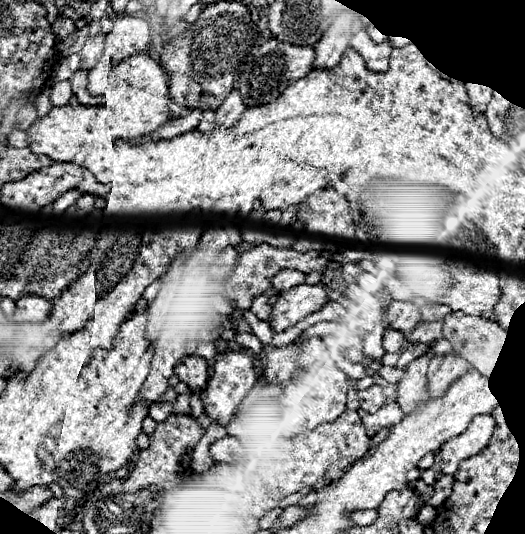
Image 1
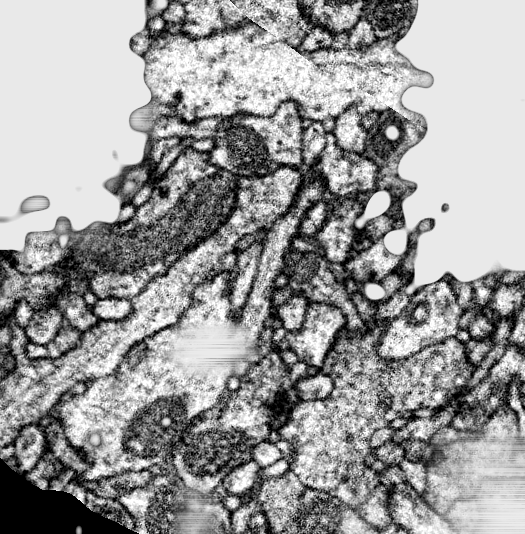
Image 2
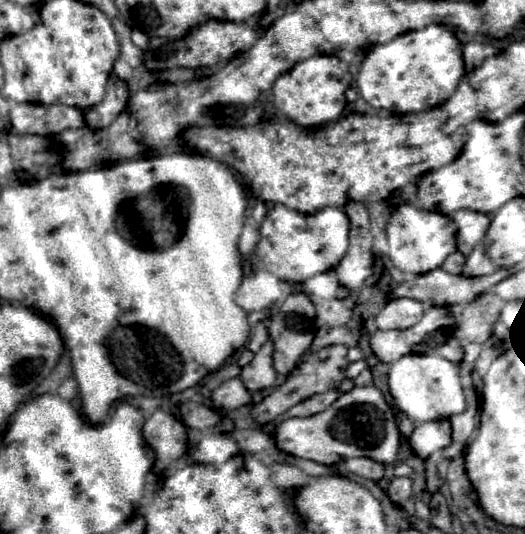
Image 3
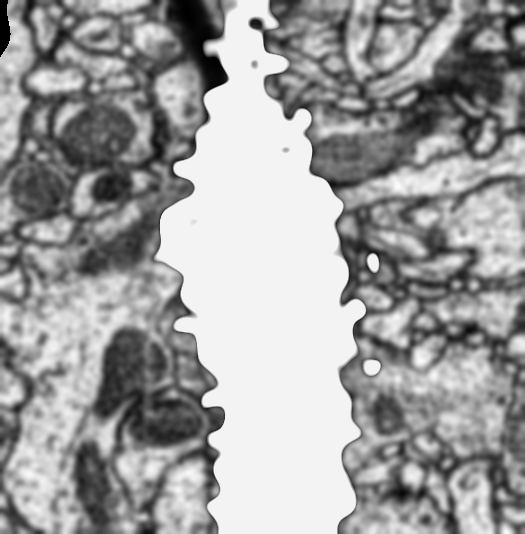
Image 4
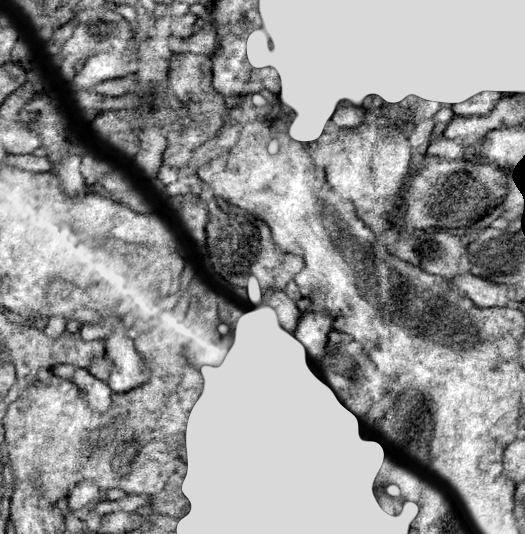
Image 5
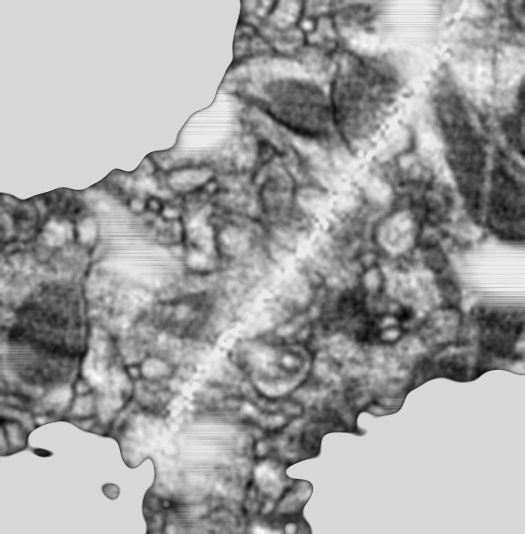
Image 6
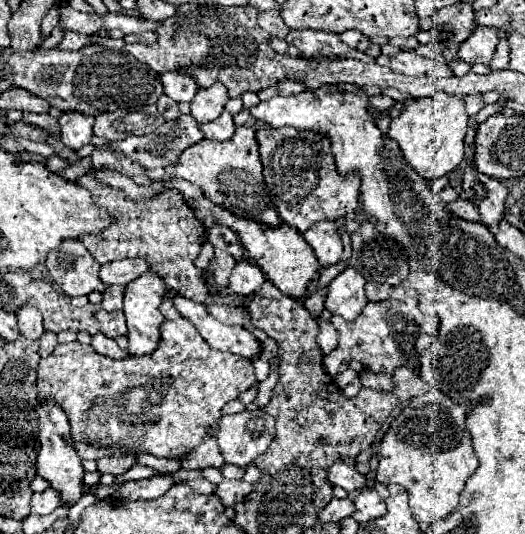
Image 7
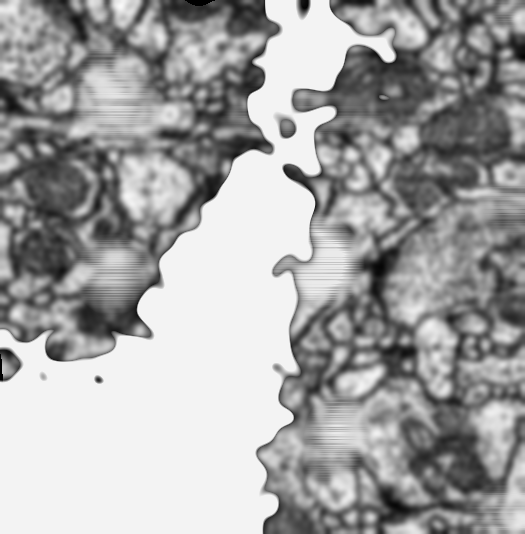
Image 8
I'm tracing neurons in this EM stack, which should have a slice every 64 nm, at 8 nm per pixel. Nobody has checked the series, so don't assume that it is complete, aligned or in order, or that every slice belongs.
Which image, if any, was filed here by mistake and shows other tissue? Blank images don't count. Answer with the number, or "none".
3

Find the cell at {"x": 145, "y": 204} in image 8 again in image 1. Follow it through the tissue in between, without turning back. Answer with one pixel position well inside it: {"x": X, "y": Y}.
{"x": 132, "y": 100}

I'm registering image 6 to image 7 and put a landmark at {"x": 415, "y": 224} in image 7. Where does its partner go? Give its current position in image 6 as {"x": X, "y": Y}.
{"x": 469, "y": 173}

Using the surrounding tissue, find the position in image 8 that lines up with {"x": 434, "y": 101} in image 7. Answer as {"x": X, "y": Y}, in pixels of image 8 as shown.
{"x": 150, "y": 144}

